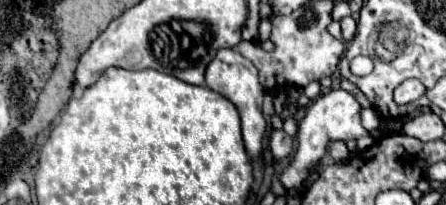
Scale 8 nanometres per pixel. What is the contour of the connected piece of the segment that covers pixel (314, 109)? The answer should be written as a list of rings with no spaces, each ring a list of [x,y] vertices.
[[[330,91],[322,97],[318,97],[312,107],[306,107],[304,111],[304,119],[300,121],[298,125],[298,149],[296,149],[296,155],[294,155],[294,161],[288,165],[288,169],[280,175],[280,181],[286,189],[294,189],[294,187],[300,187],[304,183],[304,179],[308,177],[308,167],[310,165],[316,165],[318,159],[326,153],[326,147],[340,139],[340,141],[350,141],[350,139],[360,139],[368,133],[360,133],[364,131],[362,125],[360,125],[360,103],[356,101],[356,97],[348,91]]]

